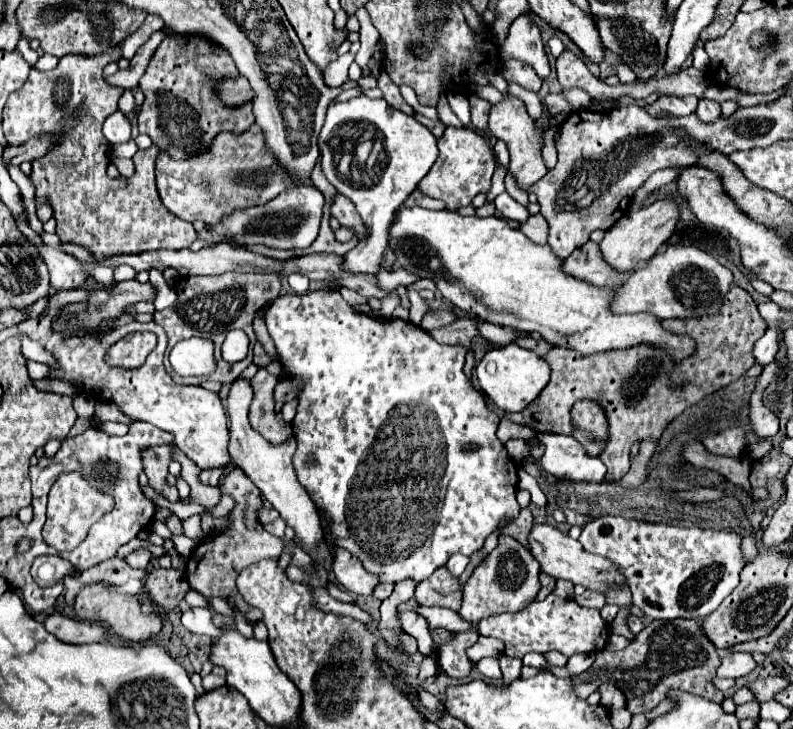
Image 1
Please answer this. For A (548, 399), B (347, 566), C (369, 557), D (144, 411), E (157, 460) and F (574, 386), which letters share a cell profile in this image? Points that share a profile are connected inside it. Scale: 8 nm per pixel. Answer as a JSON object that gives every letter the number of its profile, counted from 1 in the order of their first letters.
{"A":1,"B":2,"C":3,"D":4,"E":5,"F":1}

